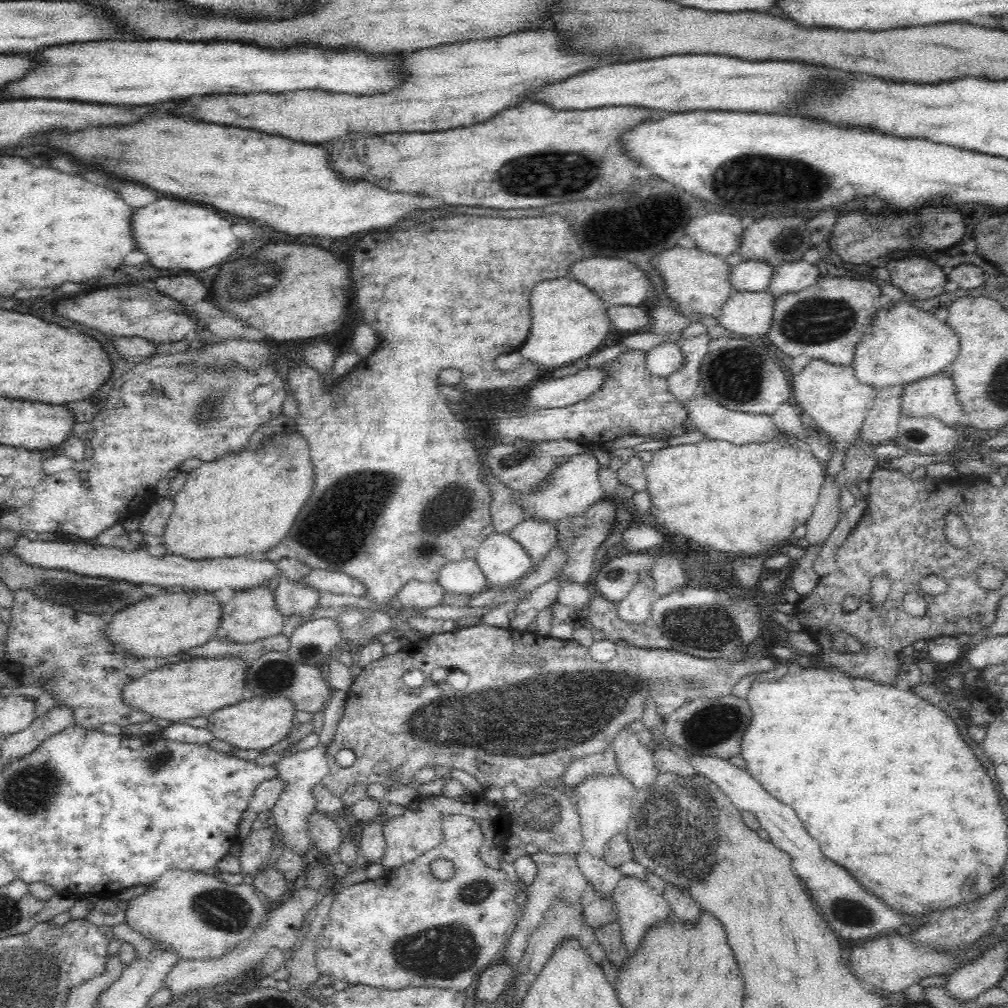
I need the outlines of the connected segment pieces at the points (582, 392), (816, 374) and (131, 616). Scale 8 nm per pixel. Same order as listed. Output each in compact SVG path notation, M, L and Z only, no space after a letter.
M586 367L576 374L562 378L536 381L527 394L524 411L532 409L560 408L584 400L604 384L604 369Z
M811 359L800 374L789 378L792 401L801 412L809 414L818 428L822 429L822 438L830 440L833 451L826 462L825 478L836 478L836 474L842 470L845 451L860 436L860 428L874 404L877 389L860 383L851 364L832 364L820 359Z
M158 589L154 595L144 597L116 612L111 620L108 620L106 637L112 641L112 645L120 647L125 654L129 654L129 658L168 658L168 656L200 646L216 636L220 628L222 610L220 602L212 592L190 589L185 589L183 592L168 592L166 589Z

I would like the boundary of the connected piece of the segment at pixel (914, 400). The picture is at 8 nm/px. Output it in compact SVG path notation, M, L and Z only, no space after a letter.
M948 369L904 385L900 402L900 415L930 415L951 427L965 420L964 409L956 397L956 385Z

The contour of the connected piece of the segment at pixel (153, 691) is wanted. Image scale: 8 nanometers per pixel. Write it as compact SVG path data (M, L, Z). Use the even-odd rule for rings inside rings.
M234 656L192 658L149 670L123 686L122 699L150 717L180 722L196 716L207 717L215 710L243 701L246 690L246 669L250 662Z

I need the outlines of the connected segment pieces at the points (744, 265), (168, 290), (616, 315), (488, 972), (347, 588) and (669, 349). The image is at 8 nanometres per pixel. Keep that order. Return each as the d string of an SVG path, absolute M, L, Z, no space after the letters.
M743 260L730 270L730 285L733 291L766 291L774 267L770 263L757 260Z
M169 276L168 278L154 278L156 289L179 303L187 306L207 297L209 288L196 276Z
M608 305L606 313L610 317L613 331L642 332L651 324L648 306Z
M501 961L493 962L489 968L484 968L479 974L480 978L474 992L476 1003L486 1003L490 1006L498 1000L512 972L513 967Z
M312 569L303 581L304 586L316 588L320 593L334 593L336 595L366 596L365 585L351 578L342 571Z
M663 342L645 352L646 368L656 376L667 377L674 374L684 362L680 347L674 342Z

